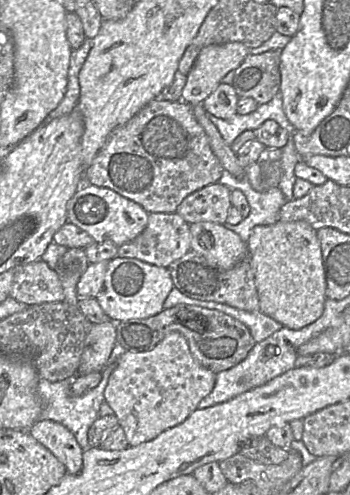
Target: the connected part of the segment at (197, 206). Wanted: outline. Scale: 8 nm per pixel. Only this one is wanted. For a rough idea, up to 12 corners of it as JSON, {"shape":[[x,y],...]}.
{"shape":[[217,182],[187,196],[176,212],[190,225],[223,225],[231,190]]}

